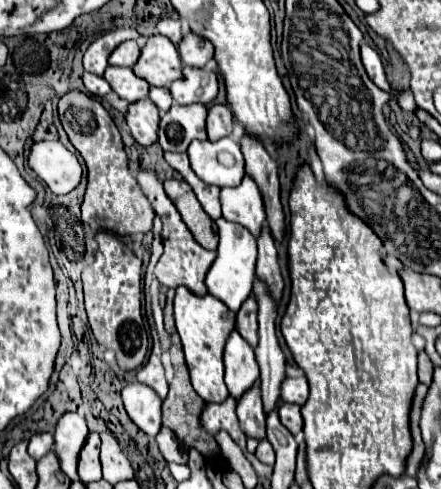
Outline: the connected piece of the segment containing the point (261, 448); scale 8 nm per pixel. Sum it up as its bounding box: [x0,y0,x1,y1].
[255,440,275,466]

